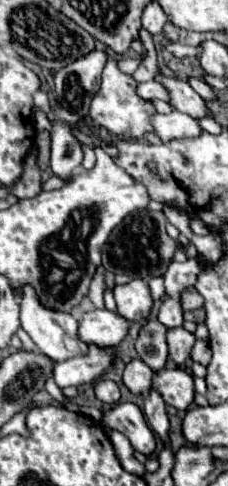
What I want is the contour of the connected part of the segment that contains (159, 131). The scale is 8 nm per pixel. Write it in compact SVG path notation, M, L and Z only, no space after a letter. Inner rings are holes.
M170 111L168 115L154 113L150 117L150 123L152 123L154 133L162 141L180 139L180 137L194 137L194 135L198 135L198 131L202 131L194 117L190 117L186 113L180 113L180 111Z

